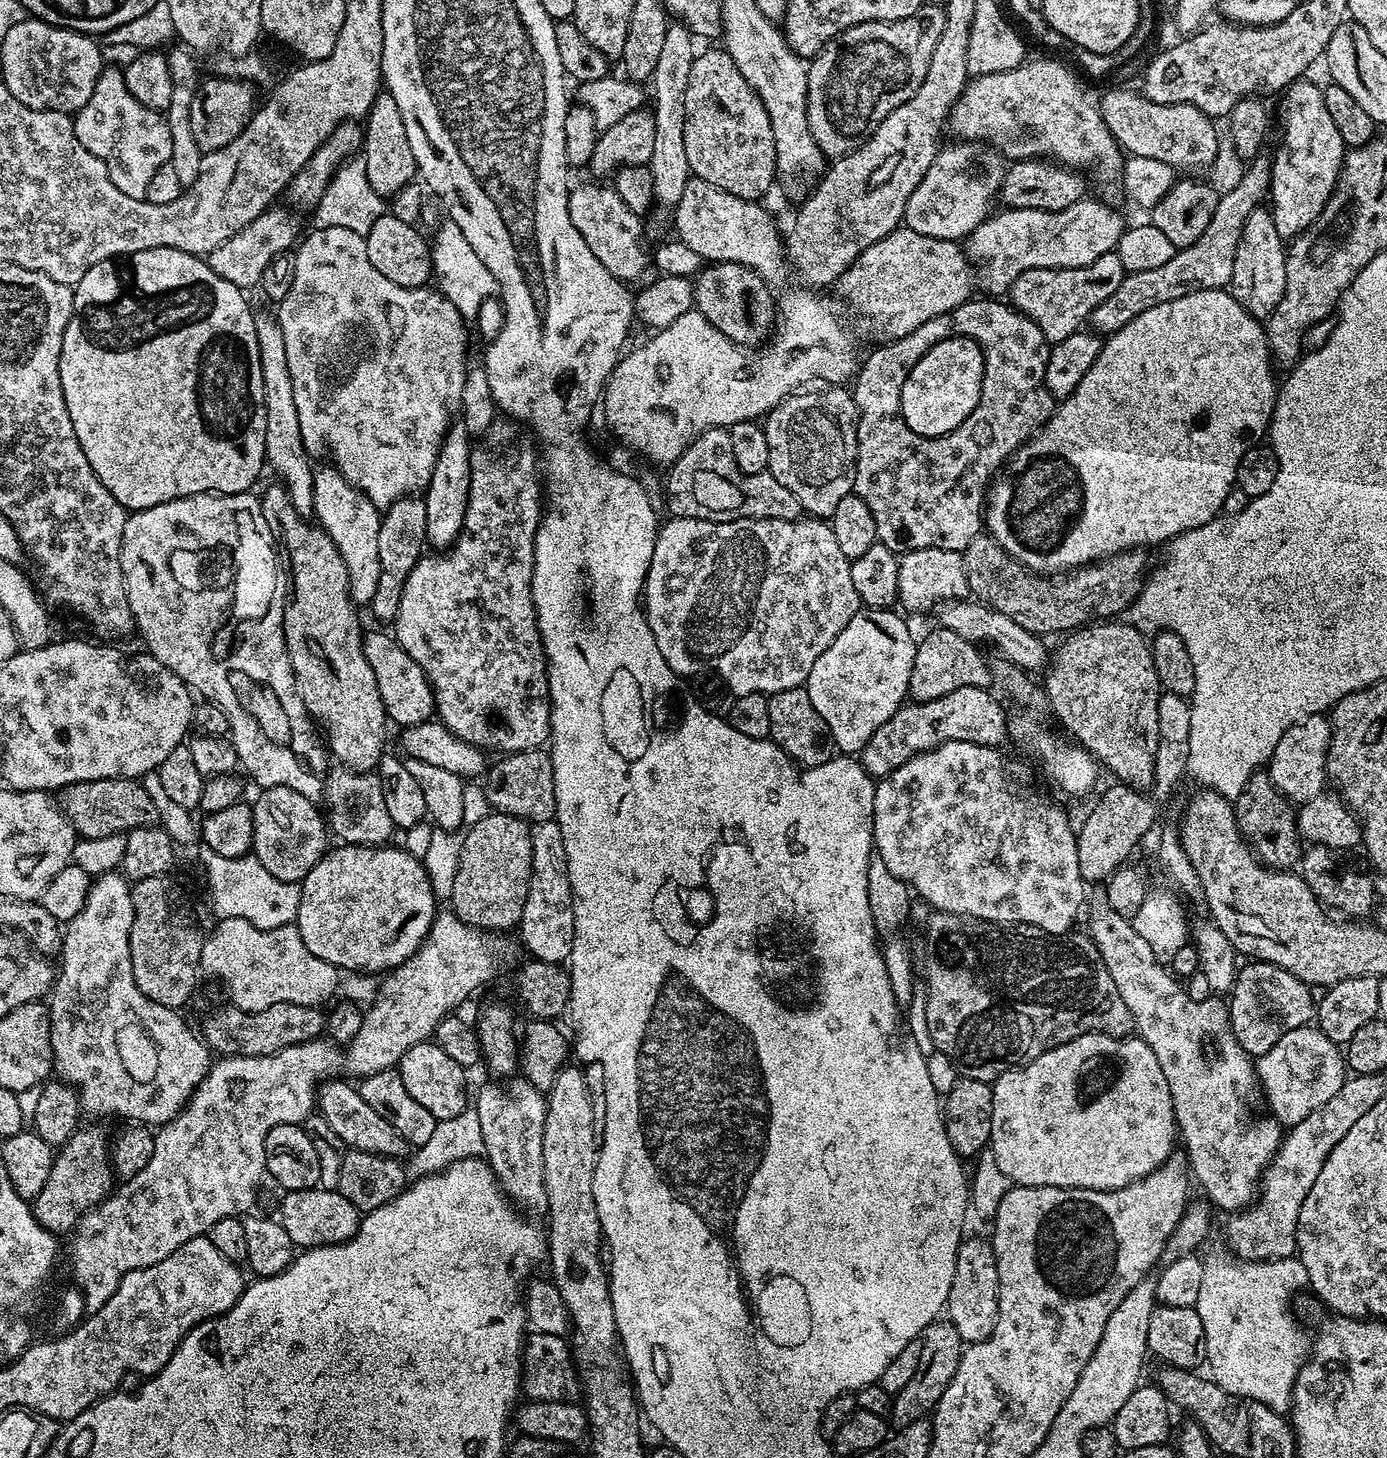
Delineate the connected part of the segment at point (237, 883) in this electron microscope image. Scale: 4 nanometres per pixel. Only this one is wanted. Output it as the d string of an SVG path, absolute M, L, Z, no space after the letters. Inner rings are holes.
M208 852L204 860L204 876L208 879L208 892L212 895L212 908L219 919L246 918L262 930L274 930L296 919L300 901L300 884L282 882L262 866L254 854L238 858L224 858L222 854Z

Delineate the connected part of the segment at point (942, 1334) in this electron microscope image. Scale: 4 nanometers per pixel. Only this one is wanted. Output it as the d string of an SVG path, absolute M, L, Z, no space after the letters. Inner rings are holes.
M947 1319L933 1320L930 1326L926 1326L920 1341L922 1342L922 1355L918 1361L918 1370L914 1378L910 1378L908 1385L902 1386L902 1390L895 1393L892 1398L890 1420L896 1428L905 1428L910 1426L910 1422L925 1419L936 1407L938 1398L942 1398L946 1386L950 1386L954 1378L954 1370L958 1370L962 1341L958 1330L954 1330L954 1326L949 1324Z

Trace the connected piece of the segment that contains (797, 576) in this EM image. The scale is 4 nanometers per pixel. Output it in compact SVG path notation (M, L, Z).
M672 516L659 525L654 546L654 558L650 562L648 576L644 579L642 593L642 611L648 618L648 625L654 634L654 642L658 642L658 650L662 650L662 658L666 658L666 666L674 670L682 678L696 676L703 668L717 672L733 697L742 694L763 692L771 694L799 688L807 685L810 670L814 670L814 662L842 630L846 630L846 622L854 618L862 605L858 598L858 590L854 590L854 581L850 578L850 561L838 546L834 538L831 523L820 518L799 518L784 520L699 520L685 516Z

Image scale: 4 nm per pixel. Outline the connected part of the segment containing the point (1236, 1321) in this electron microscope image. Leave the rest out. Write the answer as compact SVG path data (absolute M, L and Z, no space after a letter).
M1295 1255L1287 1256L1284 1260L1242 1260L1239 1258L1231 1258L1227 1260L1224 1256L1207 1256L1203 1257L1204 1273L1202 1274L1202 1290L1198 1290L1198 1302L1195 1309L1198 1318L1202 1318L1202 1326L1206 1330L1206 1357L1207 1367L1212 1367L1210 1371L1211 1379L1216 1381L1218 1386L1222 1386L1222 1390L1226 1390L1226 1394L1234 1394L1243 1400L1254 1402L1262 1402L1262 1406L1270 1406L1270 1410L1275 1412L1287 1413L1292 1407L1292 1391L1296 1385L1296 1376L1304 1367L1310 1356L1310 1336L1304 1333L1302 1325L1296 1321L1296 1316L1292 1313L1292 1295L1299 1288L1302 1290L1308 1288L1308 1275L1306 1274L1306 1266L1302 1266L1302 1262Z

